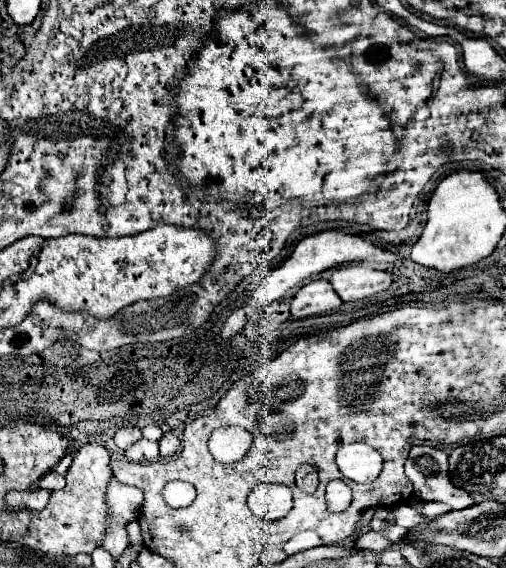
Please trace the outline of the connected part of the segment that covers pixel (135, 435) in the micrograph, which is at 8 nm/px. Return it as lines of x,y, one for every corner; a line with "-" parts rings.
126,427
119,429
118,433
114,435
115,444
120,447
123,451
126,451
129,447
132,446
134,441
138,441
142,438
142,432
137,427

